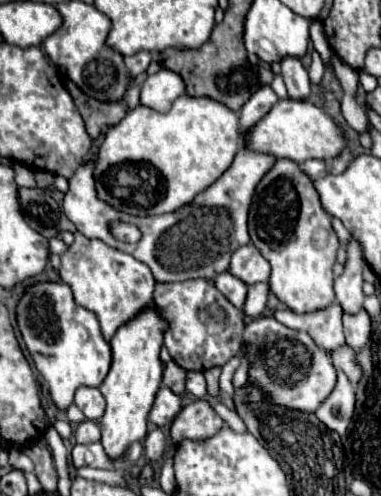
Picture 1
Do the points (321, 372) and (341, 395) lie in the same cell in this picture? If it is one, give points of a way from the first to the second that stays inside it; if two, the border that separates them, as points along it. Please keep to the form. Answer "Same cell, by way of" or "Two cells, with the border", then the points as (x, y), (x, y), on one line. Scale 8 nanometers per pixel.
Two cells, with the border (315, 413), (318, 406), (321, 406), (322, 402), (326, 401), (330, 392), (334, 389), (337, 382), (337, 371)

